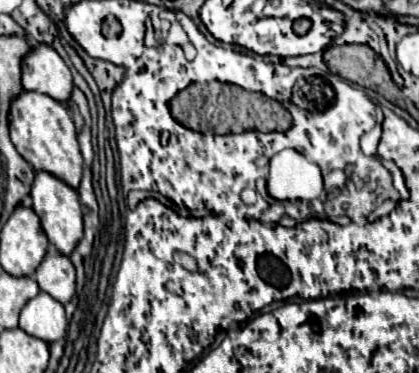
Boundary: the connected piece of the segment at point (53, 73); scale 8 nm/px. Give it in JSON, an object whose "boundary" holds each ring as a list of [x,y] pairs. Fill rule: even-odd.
{"boundary":[[[37,44],[21,60],[23,88],[37,90],[53,96],[55,100],[67,102],[71,96],[73,80],[67,64],[49,44]]]}

